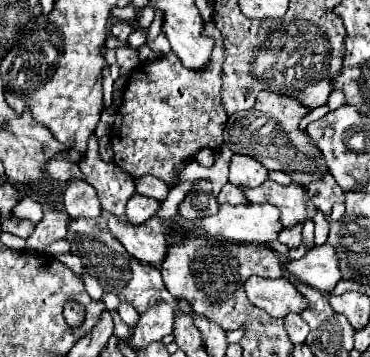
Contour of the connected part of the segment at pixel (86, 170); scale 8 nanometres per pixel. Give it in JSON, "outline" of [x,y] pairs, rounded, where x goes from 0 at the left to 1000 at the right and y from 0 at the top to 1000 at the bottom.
{"outline":[[[257,375],[241,387],[241,415],[230,426],[230,443],[214,454],[214,471],[230,504],[241,504],[241,515],[262,532],[276,583],[338,613],[338,577],[359,543],[349,527],[359,521],[359,499],[300,454],[273,448]]]}

